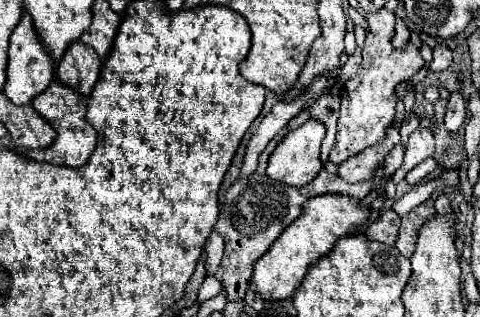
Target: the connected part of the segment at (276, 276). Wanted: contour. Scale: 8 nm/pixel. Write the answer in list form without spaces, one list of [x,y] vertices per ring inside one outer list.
[[[320,195],[308,199],[304,203],[304,213],[288,229],[284,229],[284,233],[272,243],[268,253],[264,253],[264,257],[256,261],[250,287],[268,301],[290,299],[308,273],[308,265],[314,265],[316,261],[320,261],[320,257],[324,257],[324,253],[330,253],[340,237],[346,237],[356,227],[366,225],[368,217],[370,209],[362,207],[358,199],[348,195]]]

